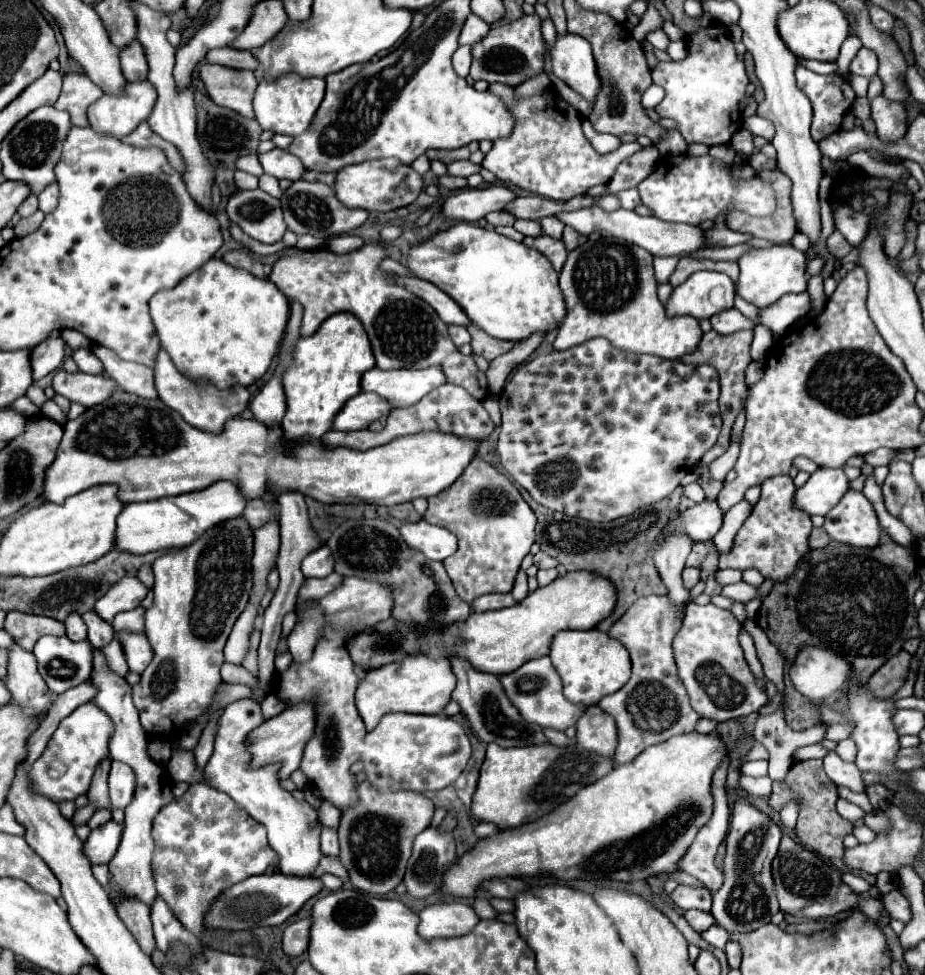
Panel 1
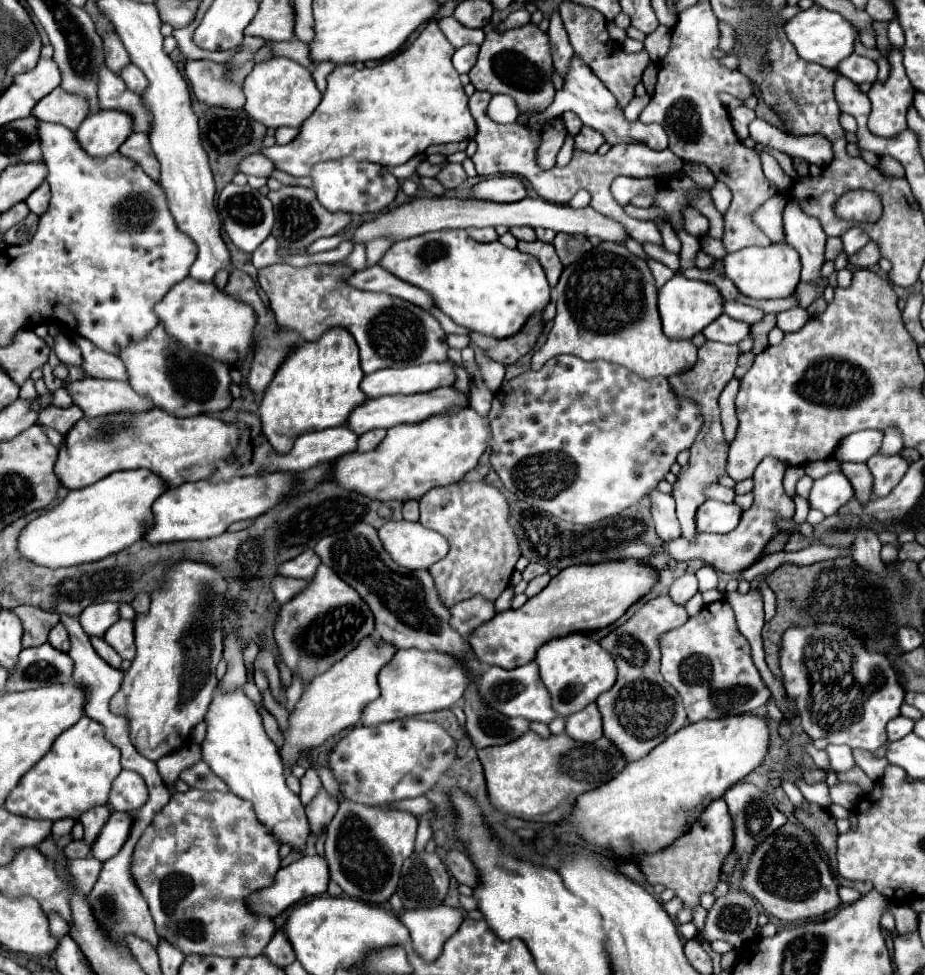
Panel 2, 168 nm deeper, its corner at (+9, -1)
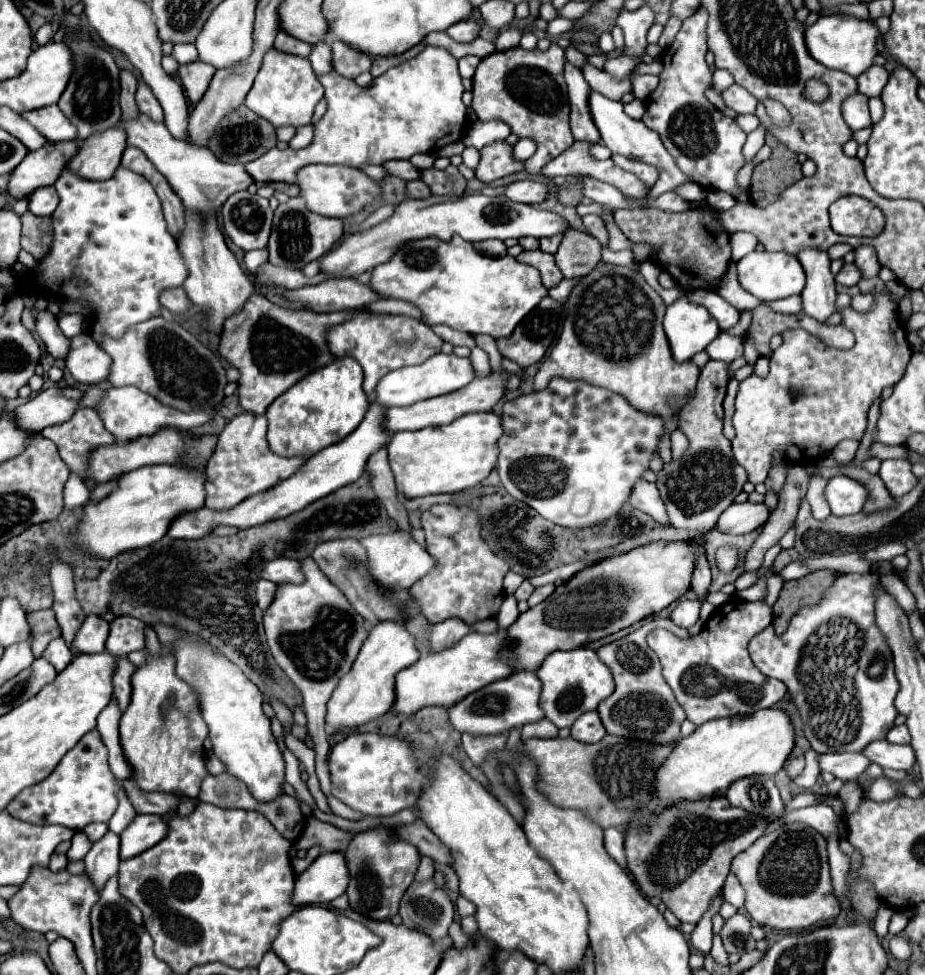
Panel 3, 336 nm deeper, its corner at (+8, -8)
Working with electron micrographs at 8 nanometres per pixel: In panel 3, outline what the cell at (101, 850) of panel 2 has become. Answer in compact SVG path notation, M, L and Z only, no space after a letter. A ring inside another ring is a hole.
M139 814L121 834L121 858L137 856L159 844L169 830L169 822L157 814Z

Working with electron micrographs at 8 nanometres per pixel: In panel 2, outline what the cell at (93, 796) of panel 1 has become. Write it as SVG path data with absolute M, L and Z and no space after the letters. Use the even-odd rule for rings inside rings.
M96 805L80 815L80 823L84 825L84 839L88 839L88 843L92 843L92 839L98 835L98 831L104 825L104 819L108 819L108 815L110 815L110 811L106 805Z

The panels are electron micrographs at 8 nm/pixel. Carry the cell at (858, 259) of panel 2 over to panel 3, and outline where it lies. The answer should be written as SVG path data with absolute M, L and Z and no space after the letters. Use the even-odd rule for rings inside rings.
M845 264L839 270L839 274L835 276L835 282L841 284L841 286L855 286L859 280L861 280L861 274L859 274L855 264Z

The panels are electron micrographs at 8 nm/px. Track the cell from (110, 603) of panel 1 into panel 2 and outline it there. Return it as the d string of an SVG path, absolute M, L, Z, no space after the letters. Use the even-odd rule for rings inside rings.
M92 603L78 617L82 629L88 635L104 635L108 627L112 627L120 619L120 603Z

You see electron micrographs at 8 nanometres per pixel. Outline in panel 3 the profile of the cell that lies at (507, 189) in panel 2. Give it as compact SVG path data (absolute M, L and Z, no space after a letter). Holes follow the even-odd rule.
M533 180L513 182L505 190L507 198L523 204L541 204L547 198L547 194L549 194L549 188L543 182L533 182Z

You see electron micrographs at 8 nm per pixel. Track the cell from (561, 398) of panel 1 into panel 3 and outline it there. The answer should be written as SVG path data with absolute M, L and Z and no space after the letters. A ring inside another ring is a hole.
M553 378L545 390L521 396L513 402L505 402L501 418L503 418L503 430L505 430L503 438L499 440L501 452L499 452L499 460L497 460L497 472L499 472L501 484L513 498L525 502L527 506L537 510L543 518L549 518L551 522L557 522L559 526L567 526L567 528L585 528L585 526L603 522L603 520L611 518L613 514L617 514L617 510L629 498L629 490L633 488L633 482L637 482L637 478L641 478L641 474L649 468L649 456L653 452L657 452L657 444L663 434L663 418L649 418L649 414L641 414L639 410L633 410L633 406L625 404L625 398L619 398L619 394L601 390L597 386L589 386L585 382L565 380L565 378Z

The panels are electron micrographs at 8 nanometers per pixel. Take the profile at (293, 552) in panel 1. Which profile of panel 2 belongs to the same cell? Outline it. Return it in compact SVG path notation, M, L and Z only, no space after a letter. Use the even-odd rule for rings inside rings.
M342 327L328 329L316 343L296 345L276 369L258 409L262 431L274 451L286 455L302 433L344 425L350 411L366 399L360 391L362 377L356 341Z

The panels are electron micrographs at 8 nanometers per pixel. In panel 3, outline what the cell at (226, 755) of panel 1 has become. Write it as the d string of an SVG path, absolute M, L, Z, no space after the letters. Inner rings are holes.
M203 638L177 640L171 650L177 664L177 676L199 696L199 710L209 726L213 752L227 764L227 772L241 778L259 802L277 798L285 782L285 764L271 734L271 722L261 708L263 698L259 688Z

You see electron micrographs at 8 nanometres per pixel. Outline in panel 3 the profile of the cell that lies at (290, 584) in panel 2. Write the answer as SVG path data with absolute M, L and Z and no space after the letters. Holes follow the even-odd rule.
M257 580L257 606L261 610L265 610L269 606L269 602L273 600L273 594L275 594L275 582L269 582L269 580Z

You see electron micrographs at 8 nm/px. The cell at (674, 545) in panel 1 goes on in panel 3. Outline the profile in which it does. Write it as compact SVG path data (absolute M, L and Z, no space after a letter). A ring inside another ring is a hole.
M639 478L631 490L629 502L631 502L631 506L637 506L637 510L643 510L651 518L655 518L657 522L669 524L669 518L665 514L665 504L661 502L661 496L659 496L659 490L655 484Z

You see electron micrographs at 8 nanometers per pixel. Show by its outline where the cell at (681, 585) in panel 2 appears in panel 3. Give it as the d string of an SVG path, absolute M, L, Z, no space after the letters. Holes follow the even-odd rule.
M679 600L671 612L671 620L681 628L691 628L699 620L699 608L697 600Z

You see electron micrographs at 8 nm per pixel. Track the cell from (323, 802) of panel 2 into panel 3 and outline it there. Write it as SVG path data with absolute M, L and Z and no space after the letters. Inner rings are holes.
M313 558L301 560L301 570L305 580L301 584L279 584L273 602L263 614L263 626L269 650L277 664L289 674L293 684L303 694L303 706L307 716L307 730L315 742L315 762L317 776L321 782L321 790L325 796L331 794L331 780L327 770L327 752L329 740L325 732L325 714L327 702L337 688L339 680L351 670L363 640L367 638L365 620L349 606L349 600L325 574L321 574L319 566Z

